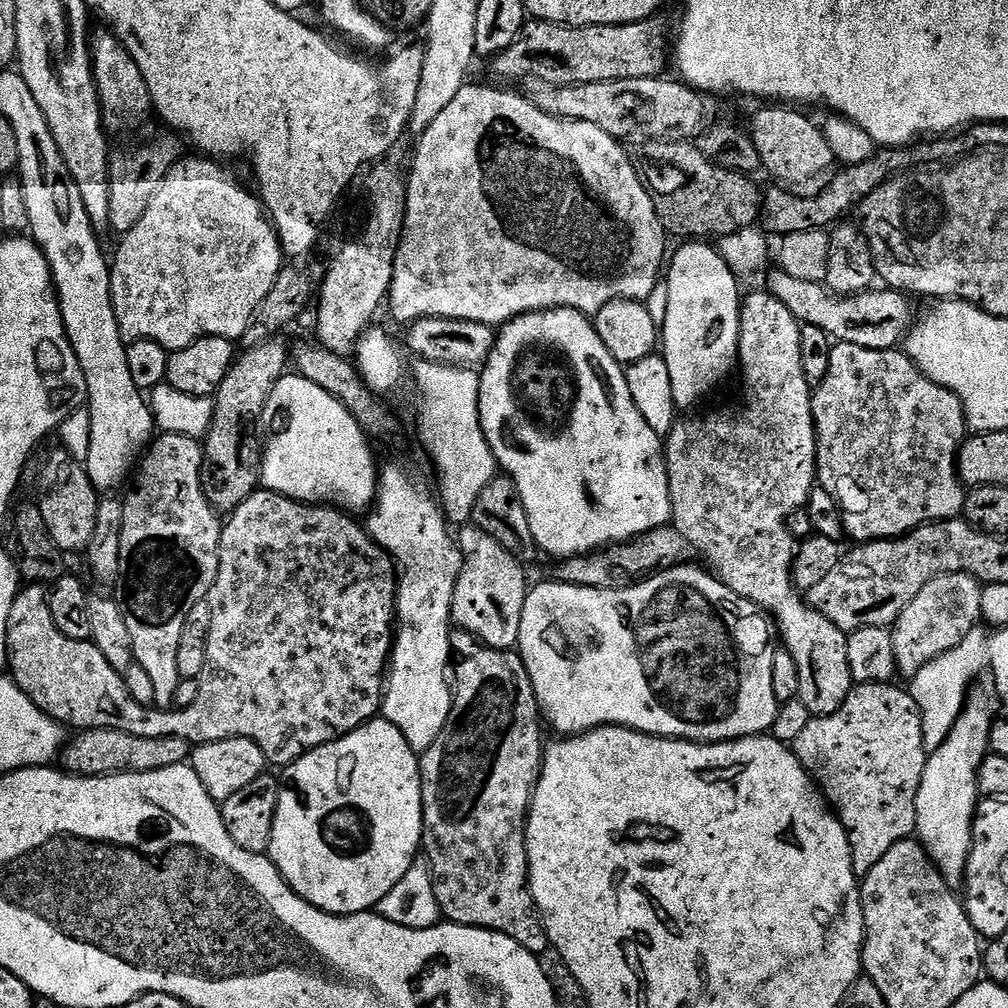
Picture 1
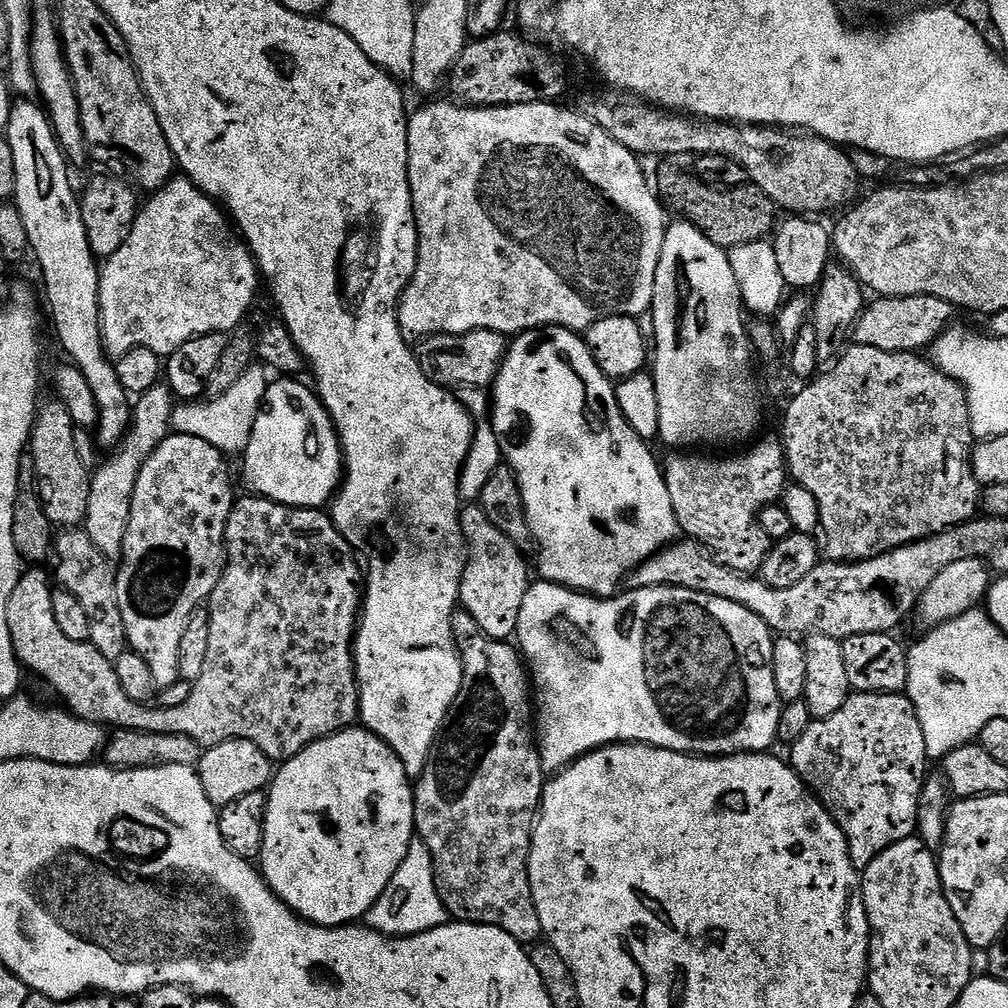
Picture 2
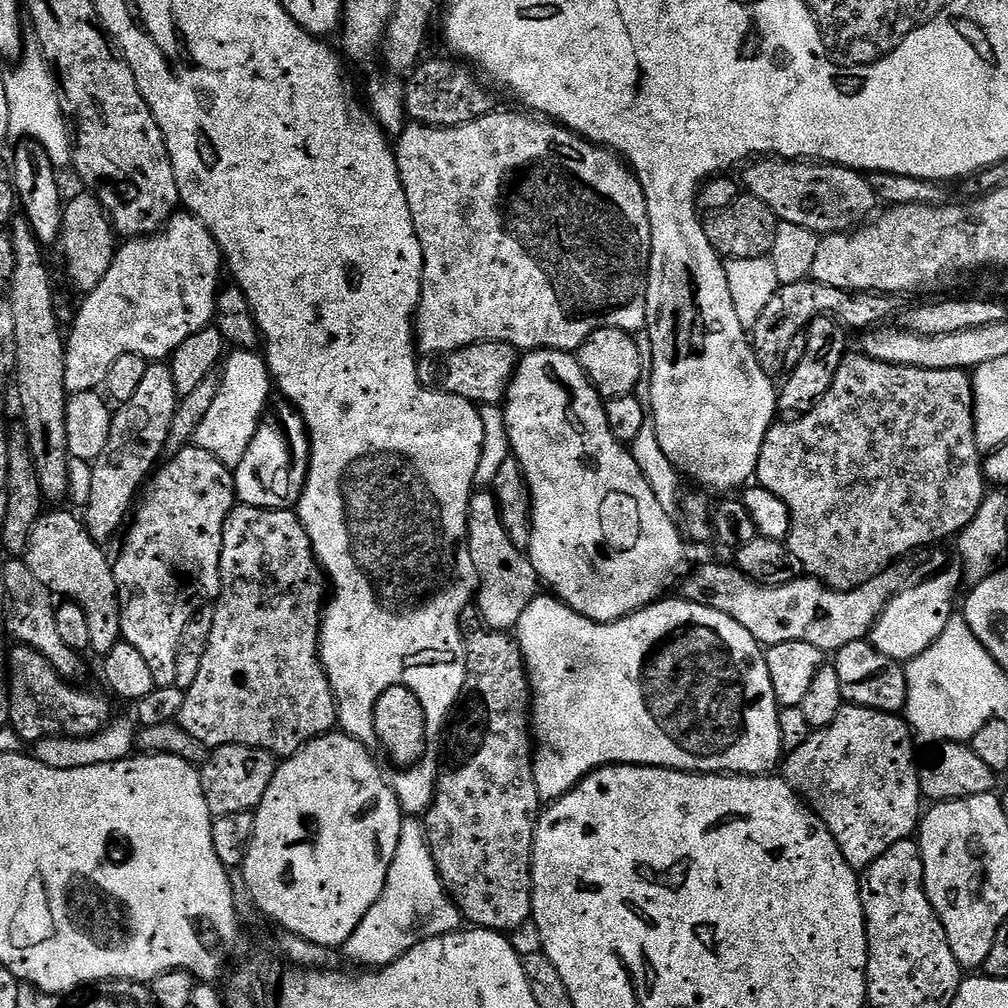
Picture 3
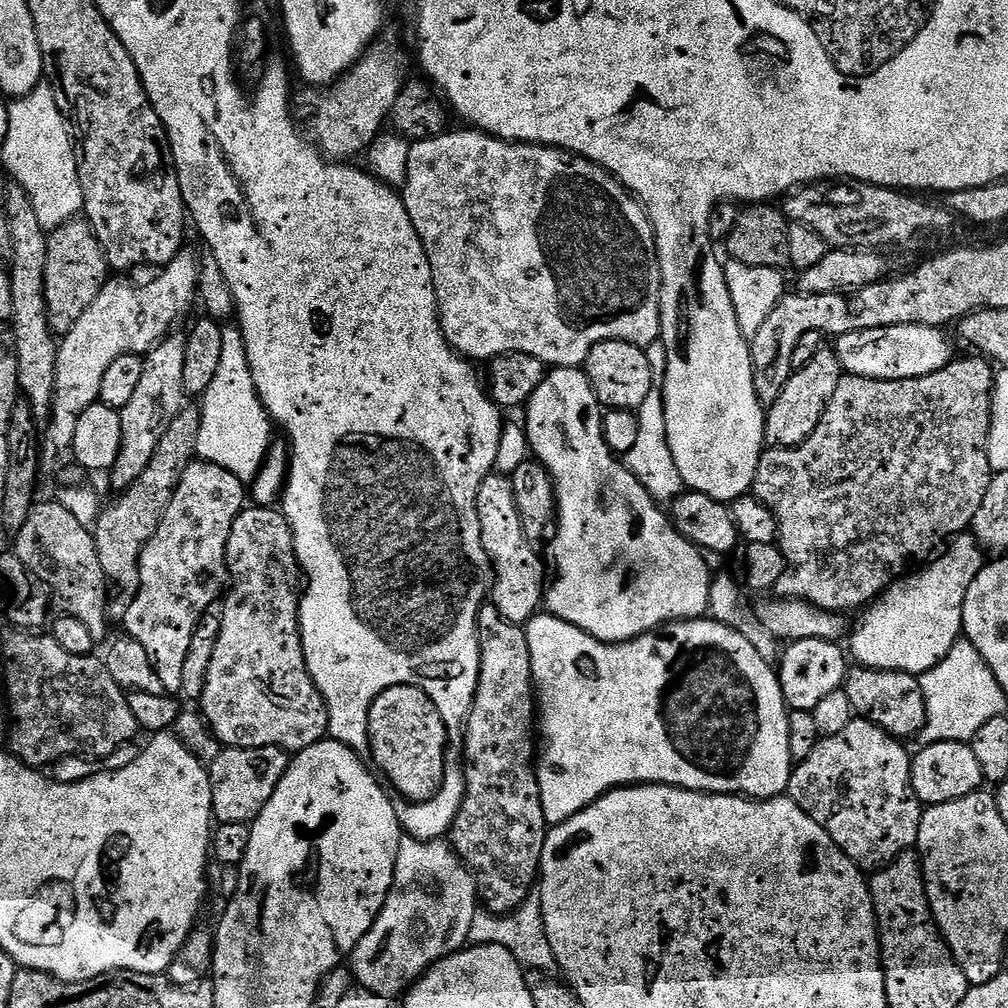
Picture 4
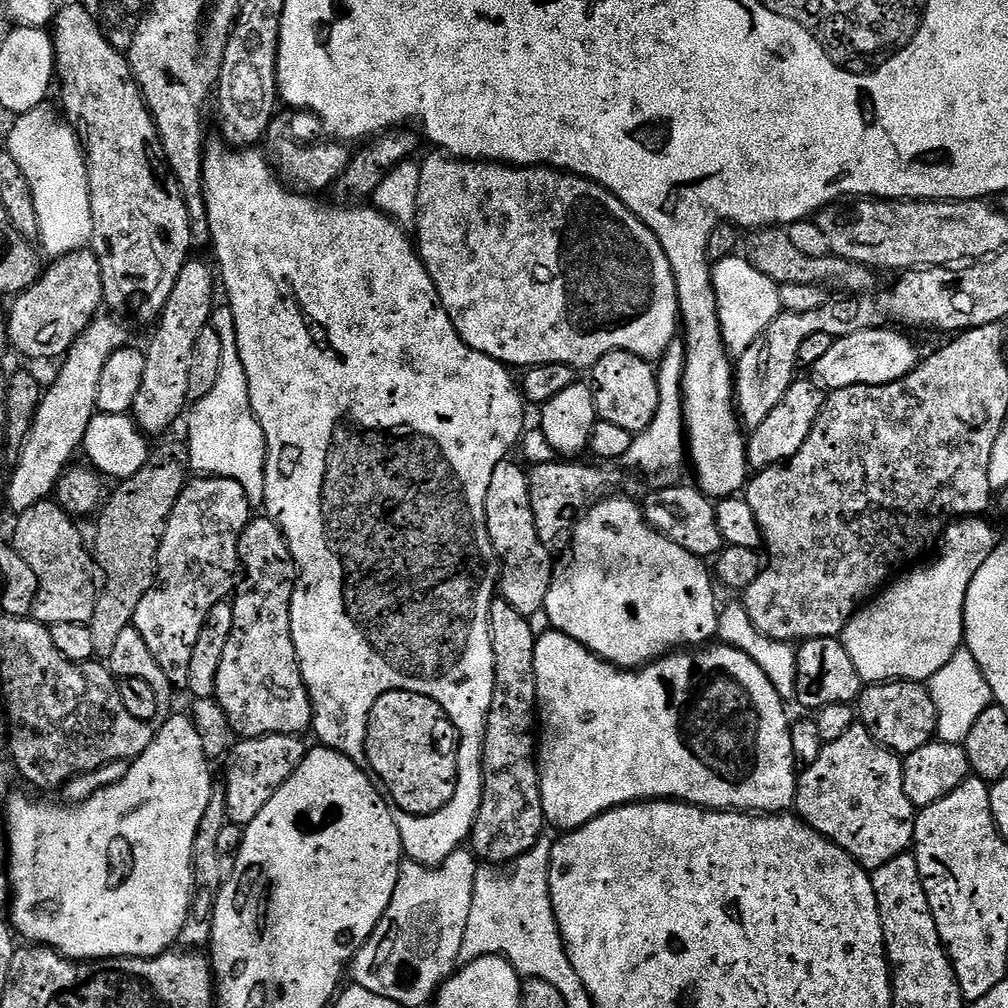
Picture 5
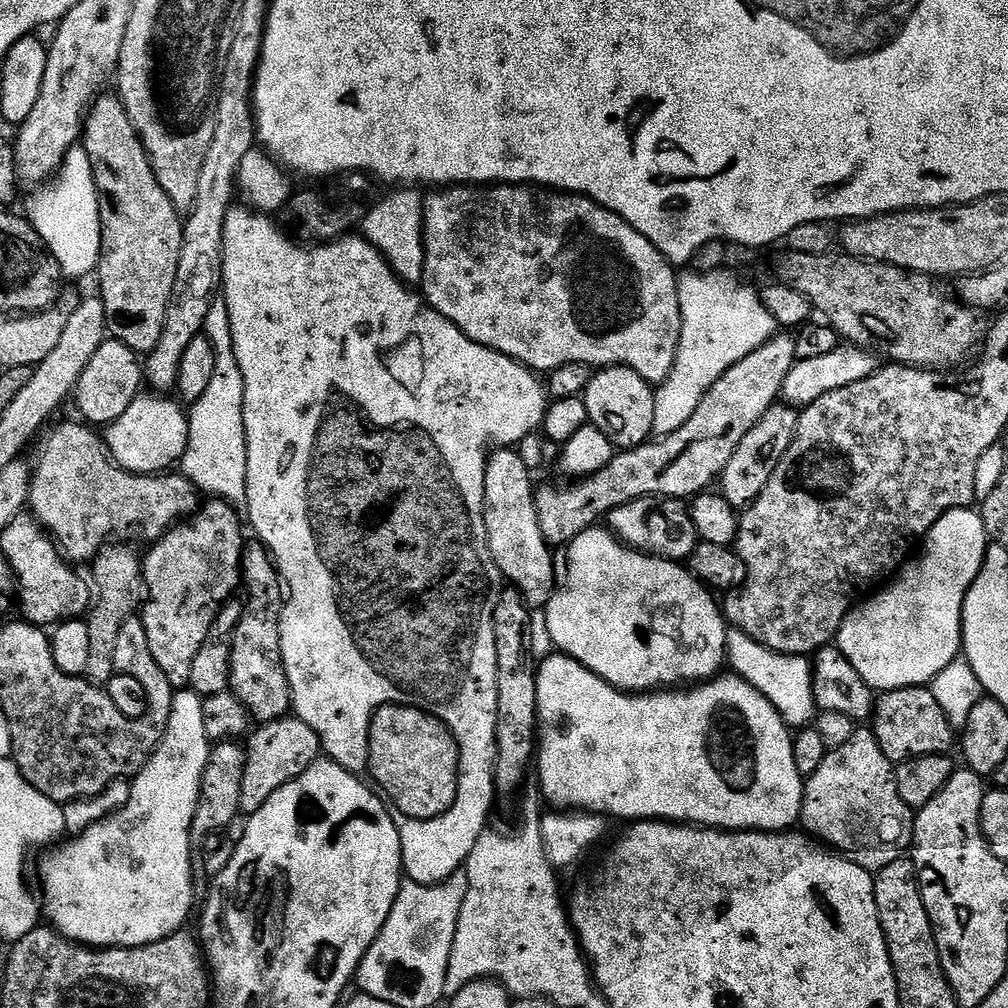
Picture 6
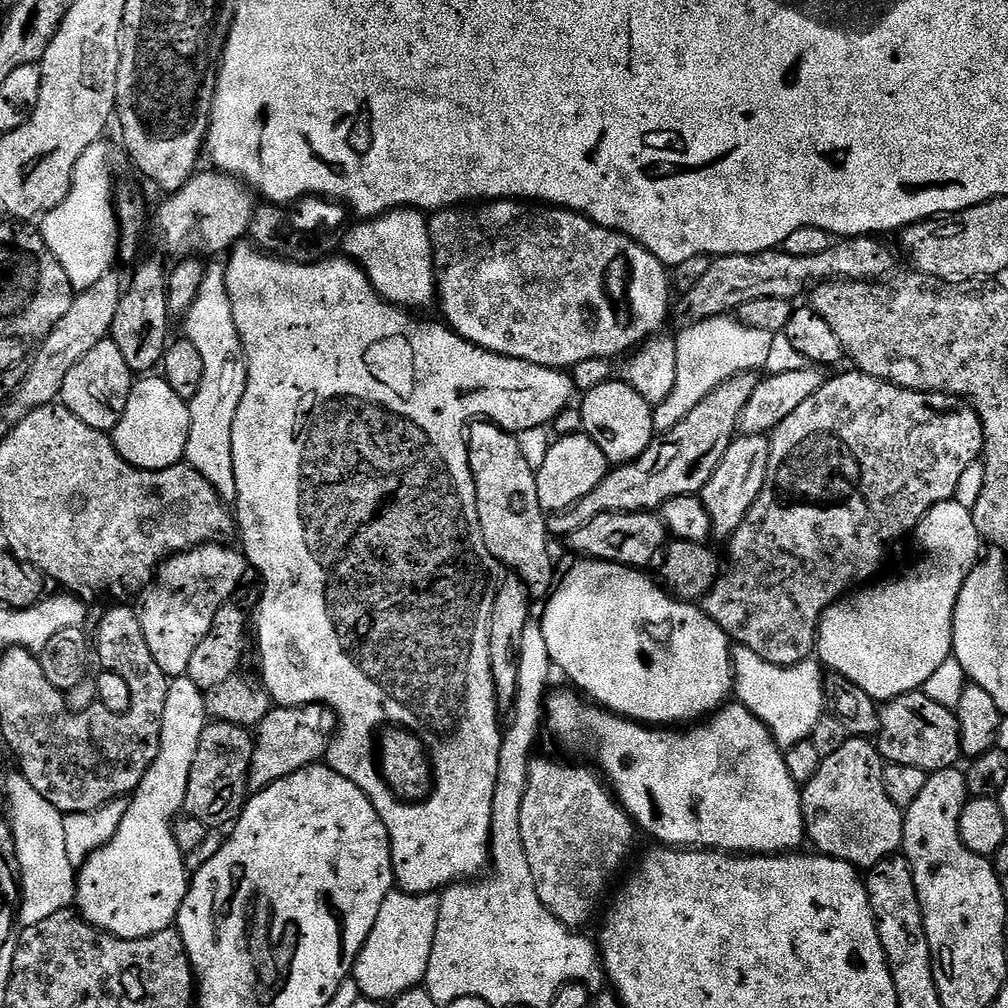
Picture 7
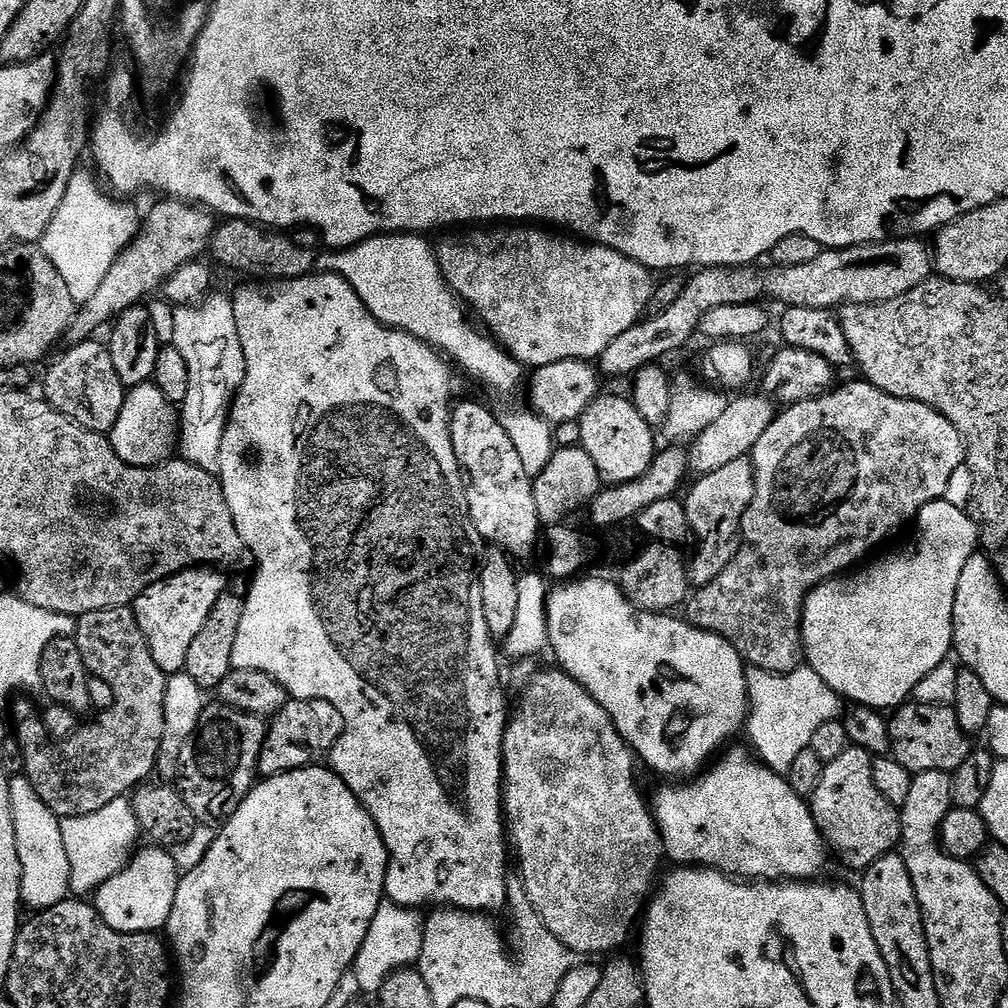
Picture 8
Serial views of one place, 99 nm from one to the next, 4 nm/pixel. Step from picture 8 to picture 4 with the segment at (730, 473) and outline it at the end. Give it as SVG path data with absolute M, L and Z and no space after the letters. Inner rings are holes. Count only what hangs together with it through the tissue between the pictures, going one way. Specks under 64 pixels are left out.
M825 346L802 368L793 371L783 390L769 407L764 421L764 438L774 448L796 448L814 434L826 406L830 404L838 382L844 375L840 359L833 347Z

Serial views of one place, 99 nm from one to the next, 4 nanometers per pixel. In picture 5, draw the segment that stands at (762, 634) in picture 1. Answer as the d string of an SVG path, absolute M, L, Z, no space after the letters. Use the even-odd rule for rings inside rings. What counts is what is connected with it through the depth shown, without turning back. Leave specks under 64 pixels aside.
M555 630L541 631L536 637L534 650L534 674L536 675L536 698L538 701L538 767L540 770L540 793L544 819L559 830L580 828L594 817L601 816L611 808L635 804L646 800L683 800L699 808L735 810L749 814L780 814L796 803L798 765L790 746L790 715L784 709L786 700L780 696L762 667L750 655L728 644L712 642L691 650L673 650L667 656L652 661L635 670L617 668L574 638Z

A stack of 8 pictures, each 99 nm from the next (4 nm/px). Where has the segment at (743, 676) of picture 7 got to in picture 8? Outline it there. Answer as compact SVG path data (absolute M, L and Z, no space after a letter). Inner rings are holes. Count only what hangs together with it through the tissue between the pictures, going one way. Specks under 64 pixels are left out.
M806 664L788 673L749 667L746 674L749 696L746 732L750 734L751 747L765 765L786 774L802 750L811 747L818 727L839 717L841 697Z

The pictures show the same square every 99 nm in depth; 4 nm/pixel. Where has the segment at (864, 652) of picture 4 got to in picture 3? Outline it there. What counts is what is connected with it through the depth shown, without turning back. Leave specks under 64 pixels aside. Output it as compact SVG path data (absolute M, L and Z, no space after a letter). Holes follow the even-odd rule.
M959 571L956 572L940 572L933 580L926 581L924 588L908 586L899 596L895 596L874 629L874 643L879 652L884 652L895 660L907 662L930 650L930 646L954 618L955 612L952 611L955 608L957 611L956 595L960 592L962 576Z

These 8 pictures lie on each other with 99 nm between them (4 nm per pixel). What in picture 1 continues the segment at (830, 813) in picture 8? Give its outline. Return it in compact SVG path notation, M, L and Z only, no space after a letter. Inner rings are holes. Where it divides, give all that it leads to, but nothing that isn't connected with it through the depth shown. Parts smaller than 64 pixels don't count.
M895 683L856 684L838 710L829 716L813 716L790 746L802 766L816 781L841 826L846 830L852 865L857 878L862 878L882 862L882 854L898 842L909 839L916 830L916 799L924 767L930 753L924 749L922 714L911 691L895 688Z

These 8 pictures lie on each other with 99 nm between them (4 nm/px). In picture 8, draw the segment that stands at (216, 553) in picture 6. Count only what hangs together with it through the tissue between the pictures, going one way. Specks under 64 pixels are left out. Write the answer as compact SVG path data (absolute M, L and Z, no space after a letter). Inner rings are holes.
M212 566L188 568L176 576L159 580L136 600L134 611L138 626L142 626L142 634L146 634L150 654L154 654L154 662L158 662L165 676L170 677L185 671L186 658L190 658L190 646L194 646L194 640L198 638L198 634L202 634L212 611L229 591L228 580L220 572L223 571Z

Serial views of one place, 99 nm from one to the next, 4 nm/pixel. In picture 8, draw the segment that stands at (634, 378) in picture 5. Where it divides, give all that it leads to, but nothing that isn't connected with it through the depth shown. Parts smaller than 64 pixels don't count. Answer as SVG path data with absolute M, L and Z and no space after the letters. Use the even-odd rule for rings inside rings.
M627 395L597 396L596 401L580 415L579 422L582 426L579 447L594 458L595 465L600 470L601 481L605 485L634 482L642 478L642 474L646 474L658 451L657 433L648 425L646 418L642 418L642 414Z

